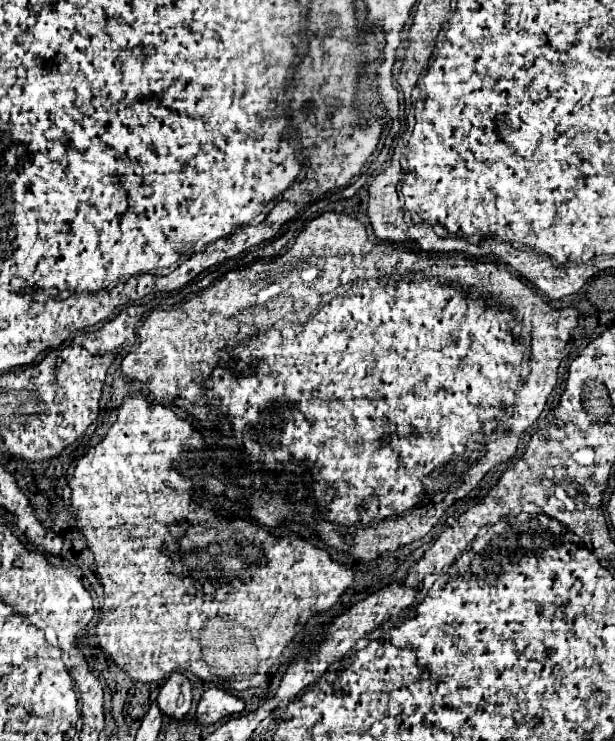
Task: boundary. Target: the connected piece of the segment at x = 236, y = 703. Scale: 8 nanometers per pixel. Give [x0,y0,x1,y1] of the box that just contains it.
[196,689,244,725]

